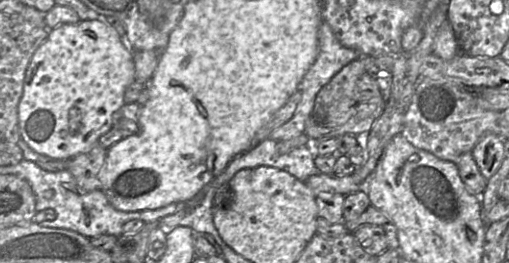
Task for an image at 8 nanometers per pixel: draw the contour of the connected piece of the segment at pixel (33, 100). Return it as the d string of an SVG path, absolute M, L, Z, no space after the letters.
M99 17L50 29L25 73L18 105L24 142L53 159L70 159L88 151L113 127L113 114L125 104L124 93L135 81L133 51L126 39Z

